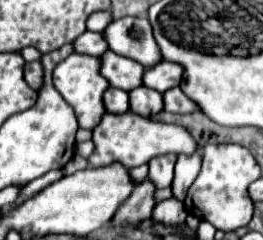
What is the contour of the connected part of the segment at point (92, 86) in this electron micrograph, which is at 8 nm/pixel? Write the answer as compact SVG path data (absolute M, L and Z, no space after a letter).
M70 54L54 68L54 86L60 96L74 108L78 126L92 130L94 124L98 124L98 118L102 118L102 114L106 112L102 108L102 92L108 88L108 84L98 74L98 58L86 54Z

